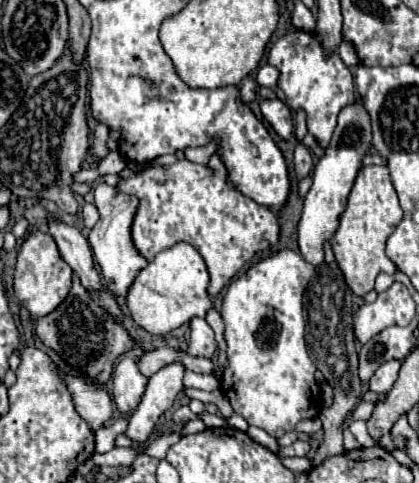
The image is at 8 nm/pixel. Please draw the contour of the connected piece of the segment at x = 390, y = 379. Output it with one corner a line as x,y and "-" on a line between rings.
389,360
389,362
385,362
385,364
373,374
373,378
371,378
371,382
369,382
369,390
377,392
377,394
389,392
391,386
393,386
393,382
397,380
399,366
401,366
399,360

